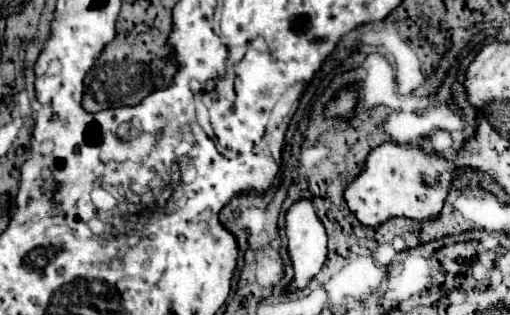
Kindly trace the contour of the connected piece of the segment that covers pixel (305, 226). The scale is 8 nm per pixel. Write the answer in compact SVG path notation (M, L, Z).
M302 198L298 202L294 202L288 212L286 212L286 238L288 238L288 256L292 260L294 266L294 278L292 282L286 286L284 292L298 292L302 288L306 288L310 284L310 280L320 272L320 268L324 266L326 260L326 228L320 222L316 208L312 204L312 200Z

